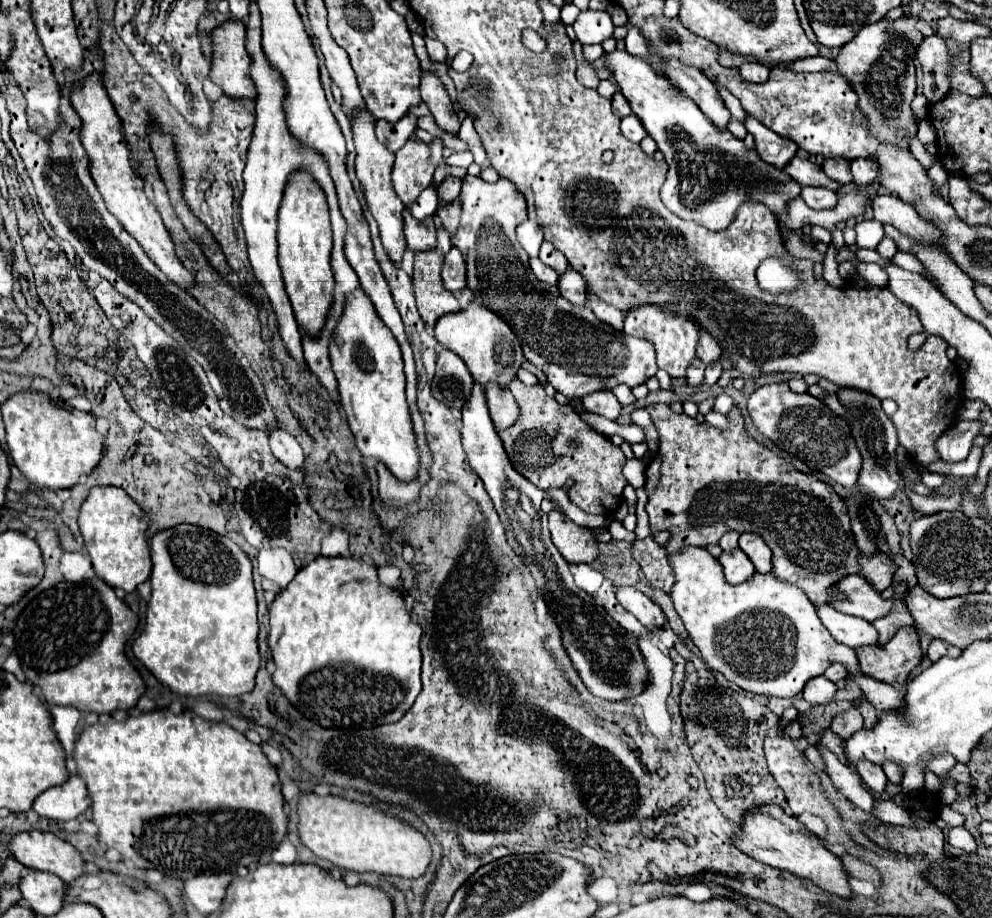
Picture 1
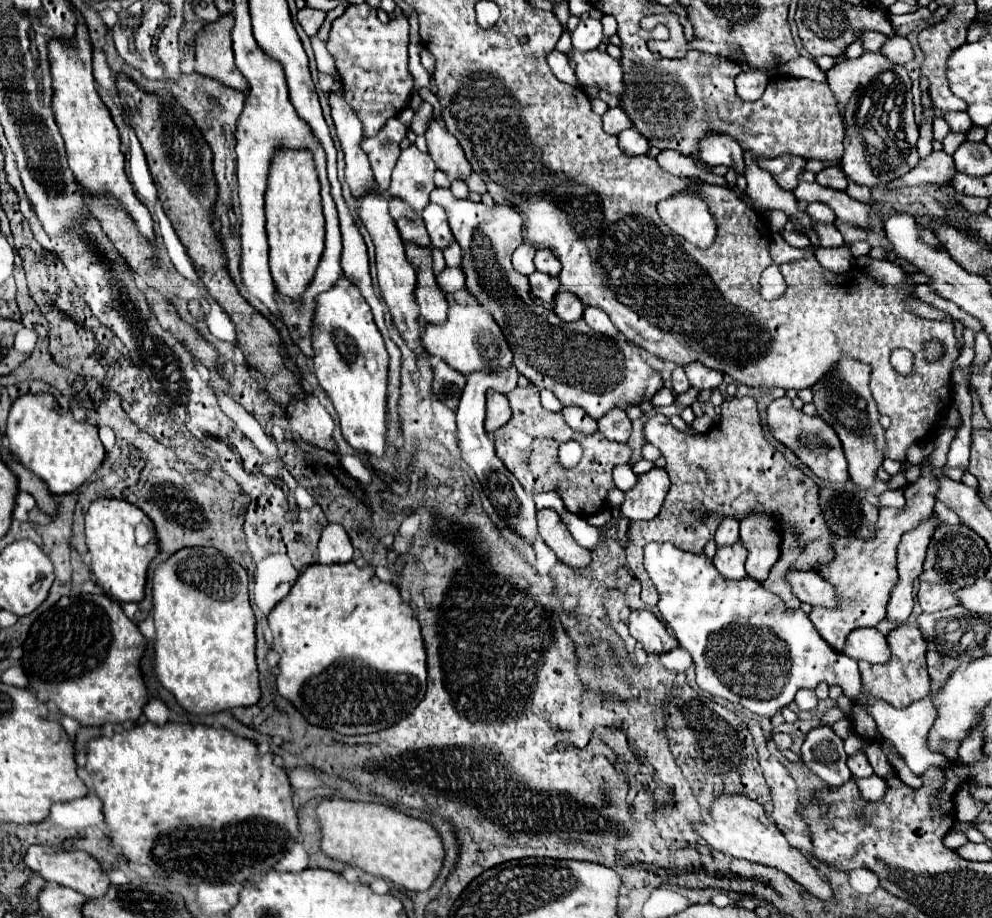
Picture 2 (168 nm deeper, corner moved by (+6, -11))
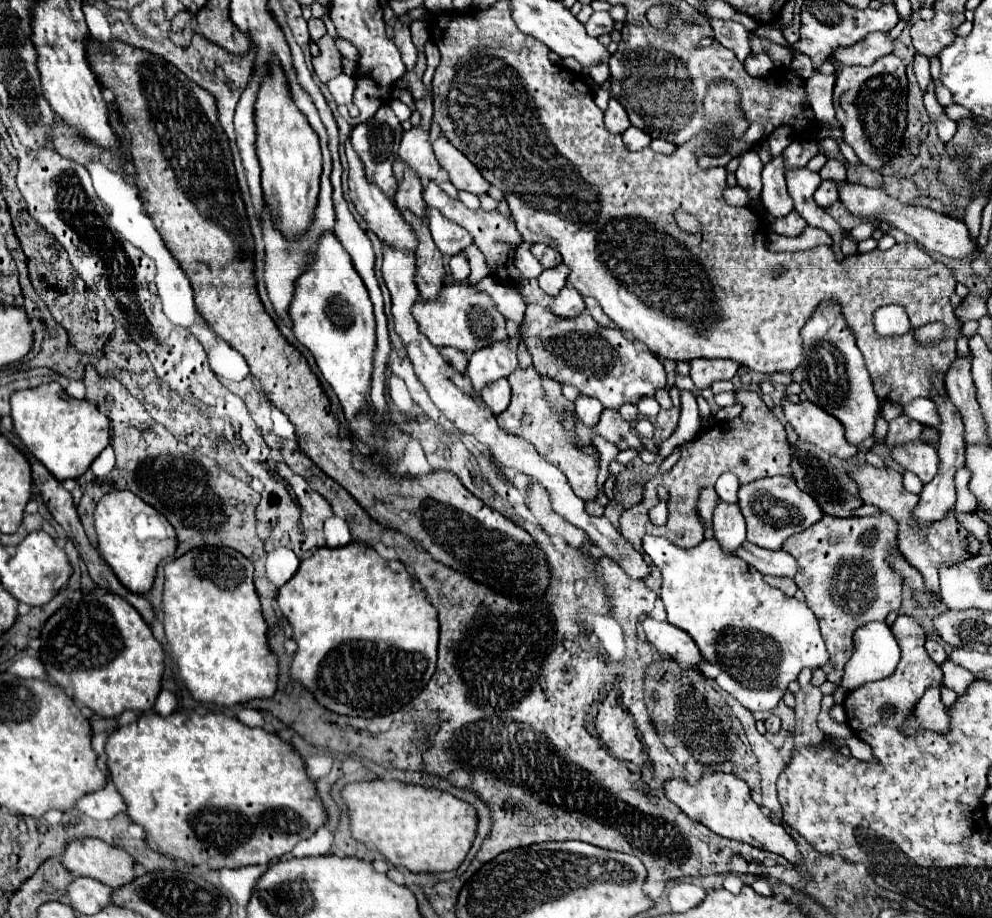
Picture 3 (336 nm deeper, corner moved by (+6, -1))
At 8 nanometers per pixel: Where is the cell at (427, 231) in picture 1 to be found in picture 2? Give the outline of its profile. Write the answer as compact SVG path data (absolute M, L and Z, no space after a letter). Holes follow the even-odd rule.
M390 199L390 215L396 221L396 227L404 239L404 243L412 241L422 247L430 245L422 215L416 211L410 211L410 207L406 207L406 203L402 203L402 199Z

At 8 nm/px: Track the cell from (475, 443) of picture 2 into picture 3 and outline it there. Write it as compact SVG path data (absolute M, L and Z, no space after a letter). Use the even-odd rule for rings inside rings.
M494 345L490 349L480 349L472 353L468 361L466 377L472 381L474 395L480 397L484 385L508 377L518 367L518 357L506 345Z

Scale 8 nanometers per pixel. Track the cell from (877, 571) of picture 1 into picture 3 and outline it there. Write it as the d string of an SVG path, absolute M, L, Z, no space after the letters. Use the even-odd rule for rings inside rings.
M880 511L870 517L846 519L824 515L806 531L792 535L782 547L798 561L798 565L802 565L796 585L804 591L806 605L818 617L820 631L830 654L830 665L822 669L832 683L840 683L844 675L844 663L854 650L854 631L868 621L884 621L890 611L900 609L902 577L896 569L892 569L890 563L886 563L888 555L898 551L896 541L896 519Z

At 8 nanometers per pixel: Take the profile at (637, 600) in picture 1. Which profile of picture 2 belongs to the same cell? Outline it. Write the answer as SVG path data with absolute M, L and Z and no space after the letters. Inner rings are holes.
M650 611L630 613L630 635L644 645L648 653L668 653L678 647L678 641L666 631L664 623Z

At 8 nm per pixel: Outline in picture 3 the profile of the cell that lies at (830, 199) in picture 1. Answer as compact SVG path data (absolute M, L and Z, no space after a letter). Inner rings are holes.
M822 181L822 185L816 189L814 199L820 207L830 207L832 203L838 201L838 191L836 191L836 183L834 181Z

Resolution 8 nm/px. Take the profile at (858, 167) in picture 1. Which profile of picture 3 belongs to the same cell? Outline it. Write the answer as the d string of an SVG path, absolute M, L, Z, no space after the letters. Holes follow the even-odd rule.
M886 55L870 67L860 65L836 65L836 85L834 103L840 105L836 119L842 123L844 143L848 143L858 155L860 163L868 165L872 171L882 171L894 157L898 157L904 147L906 131L906 67L896 55Z

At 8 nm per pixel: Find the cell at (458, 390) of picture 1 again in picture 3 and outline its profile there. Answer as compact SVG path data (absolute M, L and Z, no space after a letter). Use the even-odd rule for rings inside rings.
M444 347L444 349L440 349L440 355L442 355L458 373L462 373L462 375L466 373L466 361L468 361L468 357L466 357L462 351Z

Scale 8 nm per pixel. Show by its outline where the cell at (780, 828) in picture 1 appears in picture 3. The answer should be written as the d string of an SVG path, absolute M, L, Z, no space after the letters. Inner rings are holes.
M724 773L706 775L700 779L700 783L696 787L688 785L682 779L670 779L670 781L666 781L664 791L666 791L666 797L672 803L676 803L690 819L706 825L716 835L722 835L726 839L736 839L736 841L748 843L752 847L782 855L790 863L800 863L804 859L802 853L798 851L796 841L788 835L788 831L782 825L774 825L766 817L766 813L752 799L748 785L734 775L724 775Z

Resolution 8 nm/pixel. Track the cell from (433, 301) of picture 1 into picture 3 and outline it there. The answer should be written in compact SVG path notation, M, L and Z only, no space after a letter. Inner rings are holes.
M402 211L402 217L406 223L412 227L412 231L418 237L418 247L416 247L416 261L418 261L418 273L416 273L416 287L420 291L420 297L426 301L432 301L442 285L444 285L444 263L442 263L442 253L434 245L428 225L424 219L414 217L414 213Z

